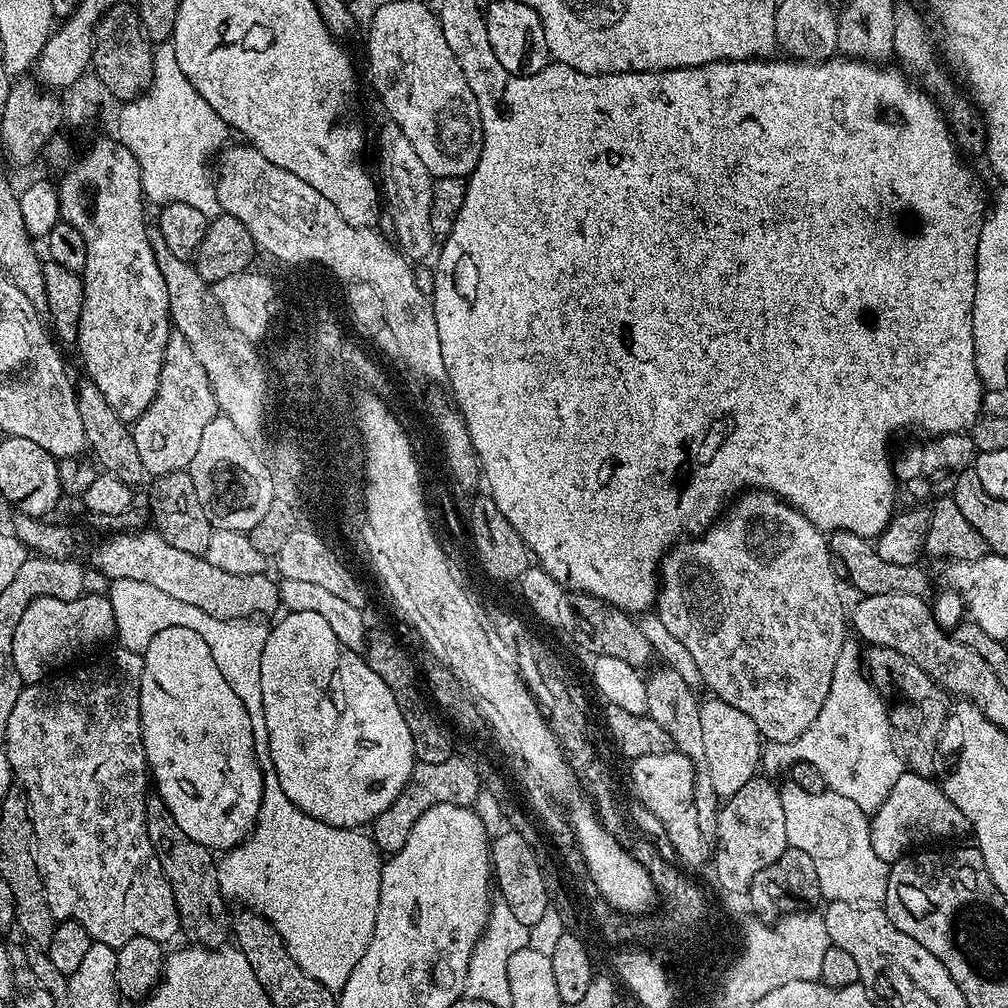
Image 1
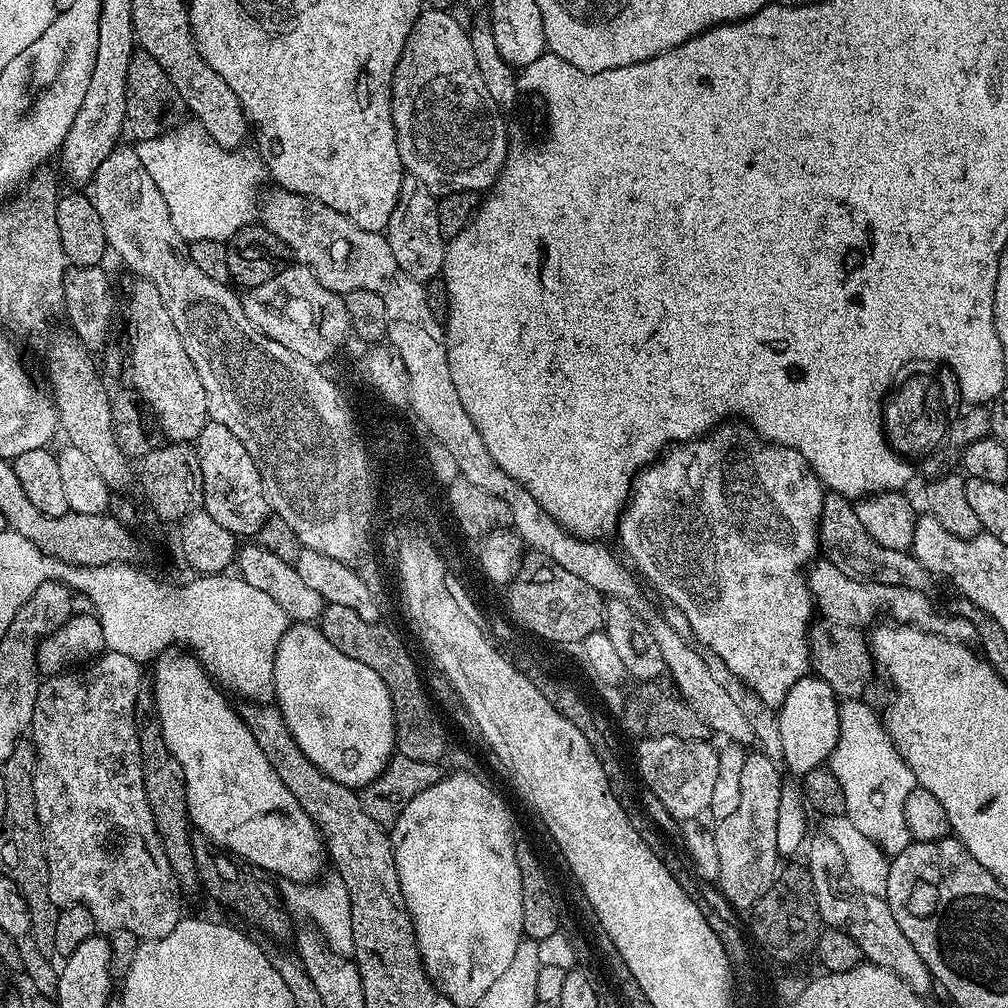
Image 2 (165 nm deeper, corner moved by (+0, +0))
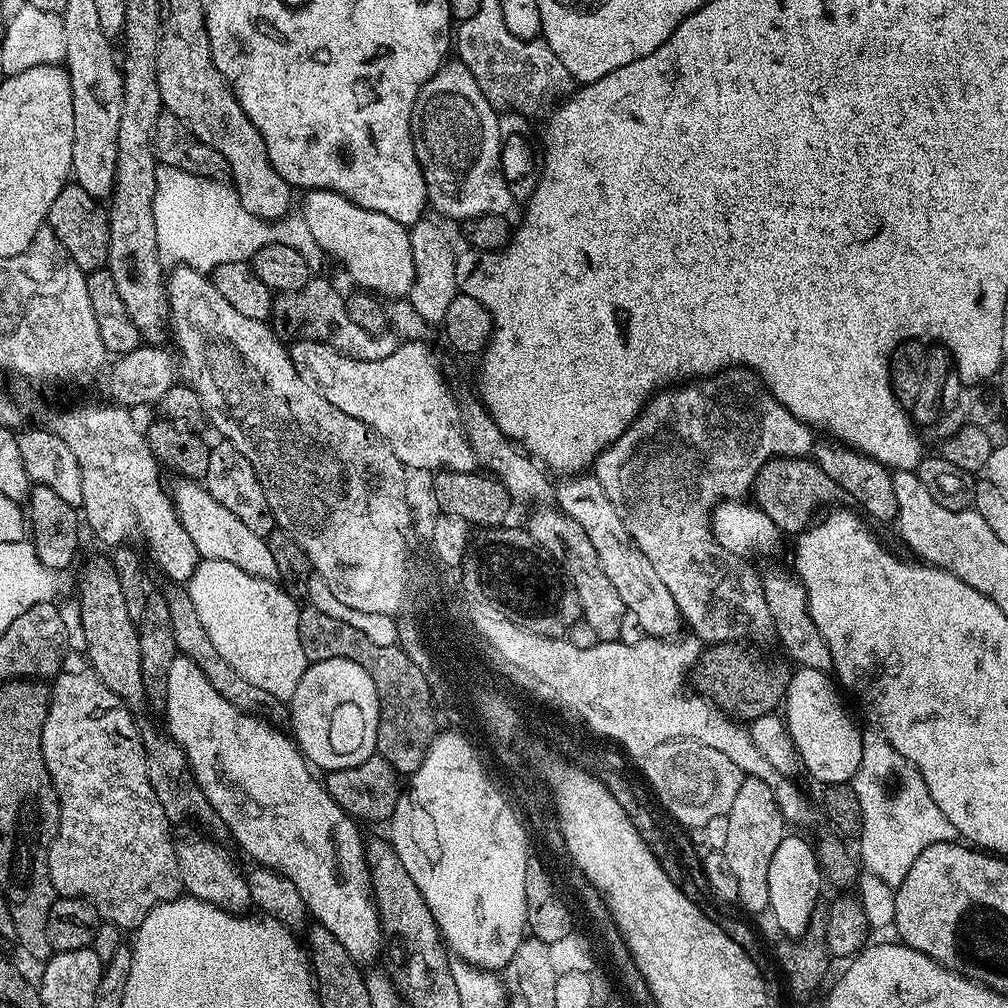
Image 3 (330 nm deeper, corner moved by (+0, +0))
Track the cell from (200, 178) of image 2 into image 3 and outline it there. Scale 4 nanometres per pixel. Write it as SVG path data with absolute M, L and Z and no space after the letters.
M160 164L156 169L156 189L154 190L154 226L158 238L158 250L165 261L173 260L176 266L193 268L205 274L222 266L224 262L248 262L262 246L281 244L290 246L290 250L298 250L302 258L306 258L309 273L320 274L326 263L324 252L314 242L314 234L310 234L310 226L306 226L306 218L296 210L289 211L282 220L260 220L246 206L242 206L240 196L231 183L210 176L195 176L186 170L178 170L174 166Z

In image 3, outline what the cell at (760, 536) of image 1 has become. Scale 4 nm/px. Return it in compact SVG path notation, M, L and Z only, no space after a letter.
M725 368L722 372L716 372L712 376L697 378L691 382L681 382L675 386L669 386L656 393L647 404L644 411L636 417L636 421L627 428L618 439L612 443L596 460L594 465L594 475L598 482L606 490L606 498L618 510L618 518L622 518L622 526L634 538L638 550L650 558L650 566L654 566L658 578L666 582L666 590L674 594L674 602L678 602L678 610L683 623L688 624L693 633L699 636L701 641L711 642L712 644L727 644L729 642L756 642L752 640L764 640L767 636L773 635L772 619L770 618L770 606L766 606L764 597L764 581L761 573L756 573L756 568L745 557L730 554L724 547L717 542L712 533L712 512L717 504L724 500L744 500L751 493L753 486L758 478L758 470L766 466L768 460L774 460L778 456L802 456L811 457L814 452L814 432L807 424L804 424L774 394L760 381L760 377L748 368Z

